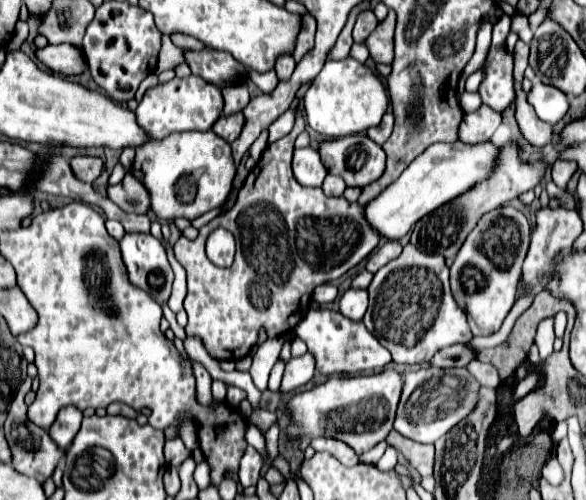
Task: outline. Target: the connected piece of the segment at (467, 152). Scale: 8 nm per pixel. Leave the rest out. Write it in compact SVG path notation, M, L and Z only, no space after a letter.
M489 141L467 145L467 143L435 143L427 147L419 157L415 157L409 167L395 179L377 199L371 199L369 205L363 207L365 221L389 241L399 241L409 229L425 215L435 211L437 207L445 205L449 199L469 191L475 183L485 179L495 165L497 147Z

